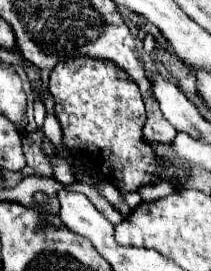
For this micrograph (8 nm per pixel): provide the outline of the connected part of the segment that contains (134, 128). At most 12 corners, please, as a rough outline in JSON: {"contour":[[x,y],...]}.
{"contour":[[64,59],[48,91],[62,143],[84,169],[134,193],[176,189],[186,167],[142,135],[126,71]]}

